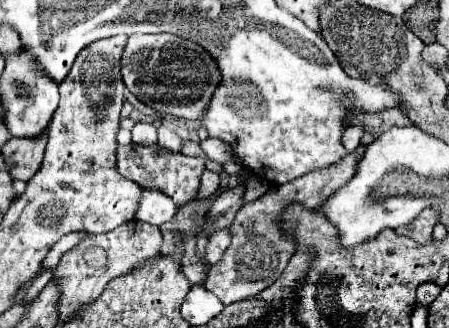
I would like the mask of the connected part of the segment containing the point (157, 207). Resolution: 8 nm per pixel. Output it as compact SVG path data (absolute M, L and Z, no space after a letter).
M144 190L144 198L140 202L140 210L136 212L136 218L160 226L160 224L168 222L176 212L178 212L178 208L168 196L160 194L160 192Z

